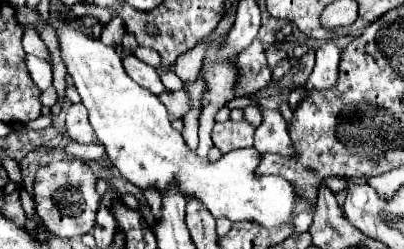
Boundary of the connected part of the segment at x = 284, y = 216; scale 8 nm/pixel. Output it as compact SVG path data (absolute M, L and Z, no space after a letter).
M71 19L61 25L57 37L61 41L61 57L69 69L67 73L73 77L81 101L89 111L97 139L111 163L137 189L155 187L165 195L173 183L185 199L193 197L201 201L215 219L227 217L233 223L251 221L261 227L289 225L297 233L309 231L317 203L309 203L307 211L295 215L295 203L301 199L297 187L287 179L281 179L279 185L279 175L257 175L255 169L259 167L261 153L255 147L229 151L213 163L207 157L199 157L187 147L183 135L171 127L169 113L159 97L125 73L121 55L113 47L85 35Z

